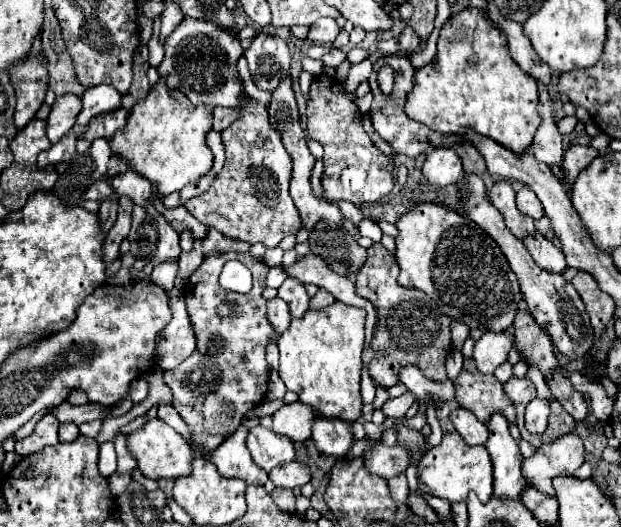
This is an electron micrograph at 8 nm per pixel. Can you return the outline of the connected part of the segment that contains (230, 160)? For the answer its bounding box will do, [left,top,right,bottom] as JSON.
[185,99,301,247]

